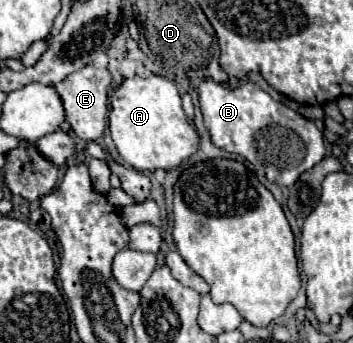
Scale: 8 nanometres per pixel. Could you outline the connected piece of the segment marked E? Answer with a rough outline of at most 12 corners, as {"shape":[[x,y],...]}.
{"shape":[[108,68],[72,72],[60,84],[66,120],[80,140],[106,128]]}

